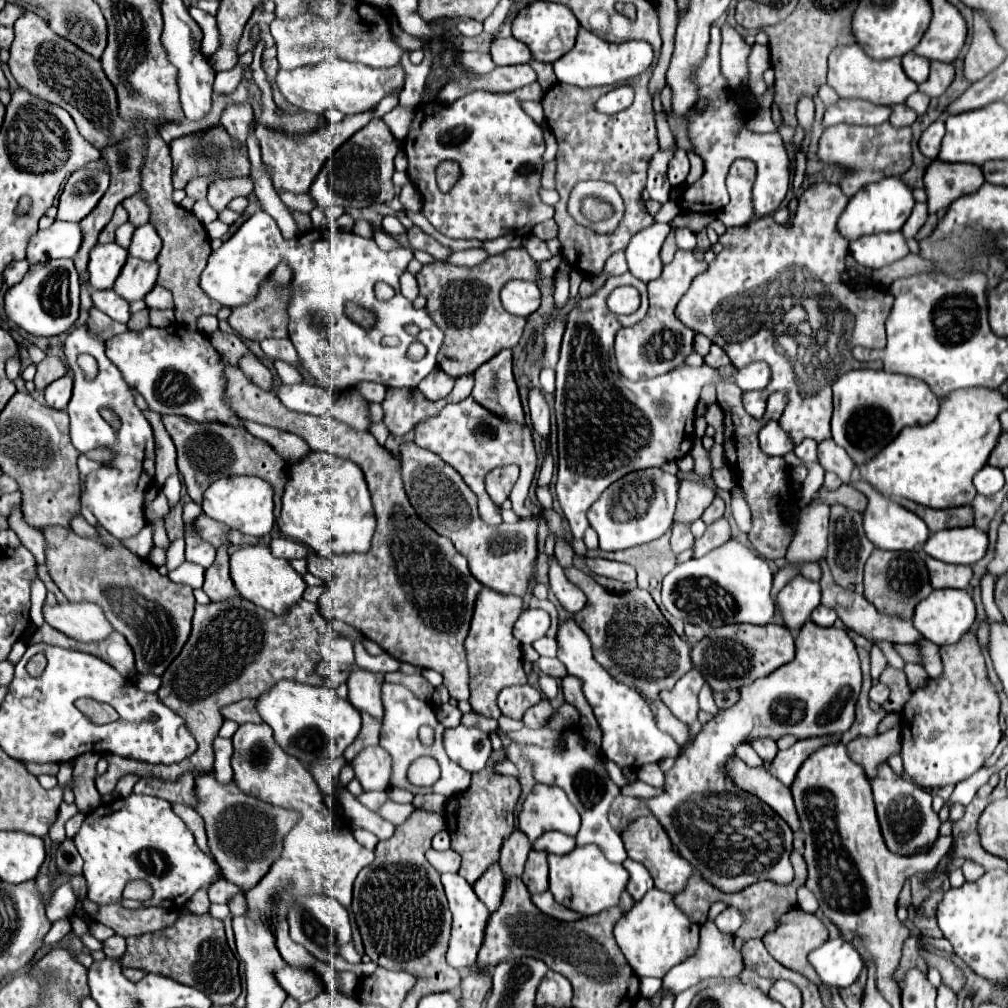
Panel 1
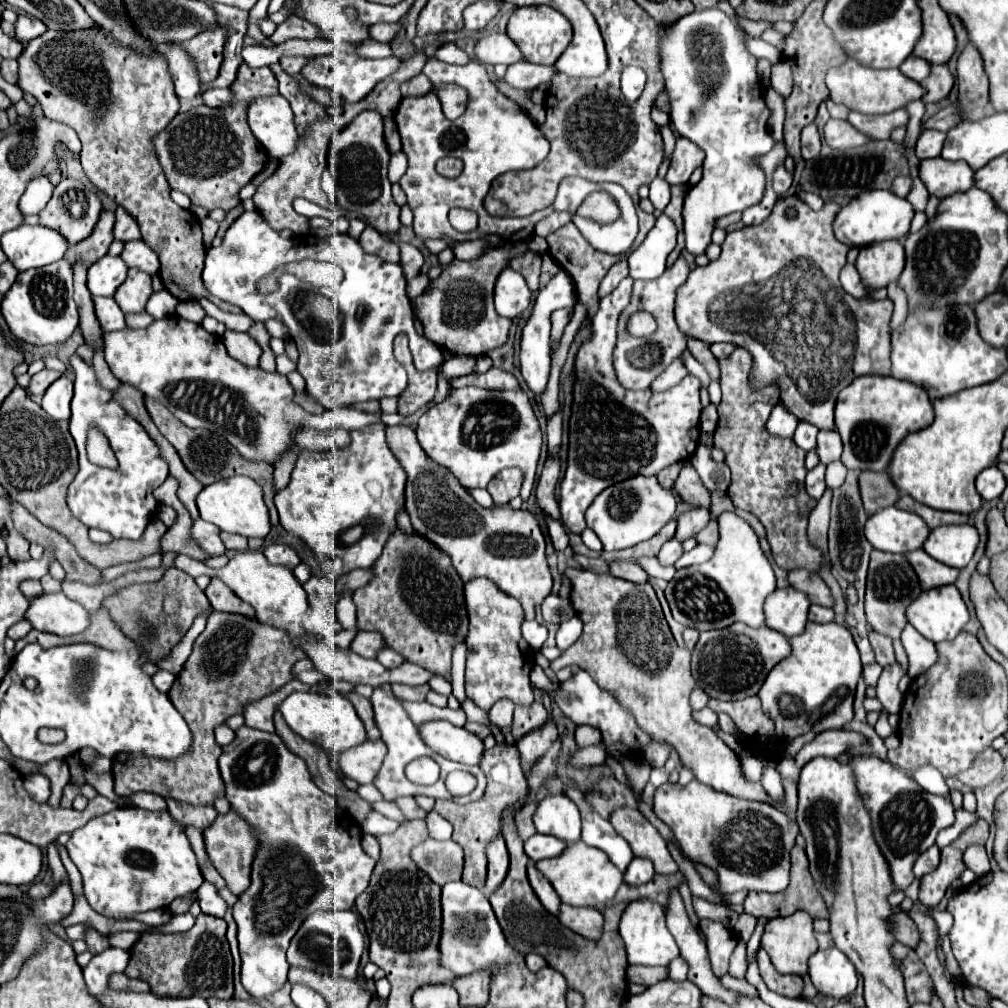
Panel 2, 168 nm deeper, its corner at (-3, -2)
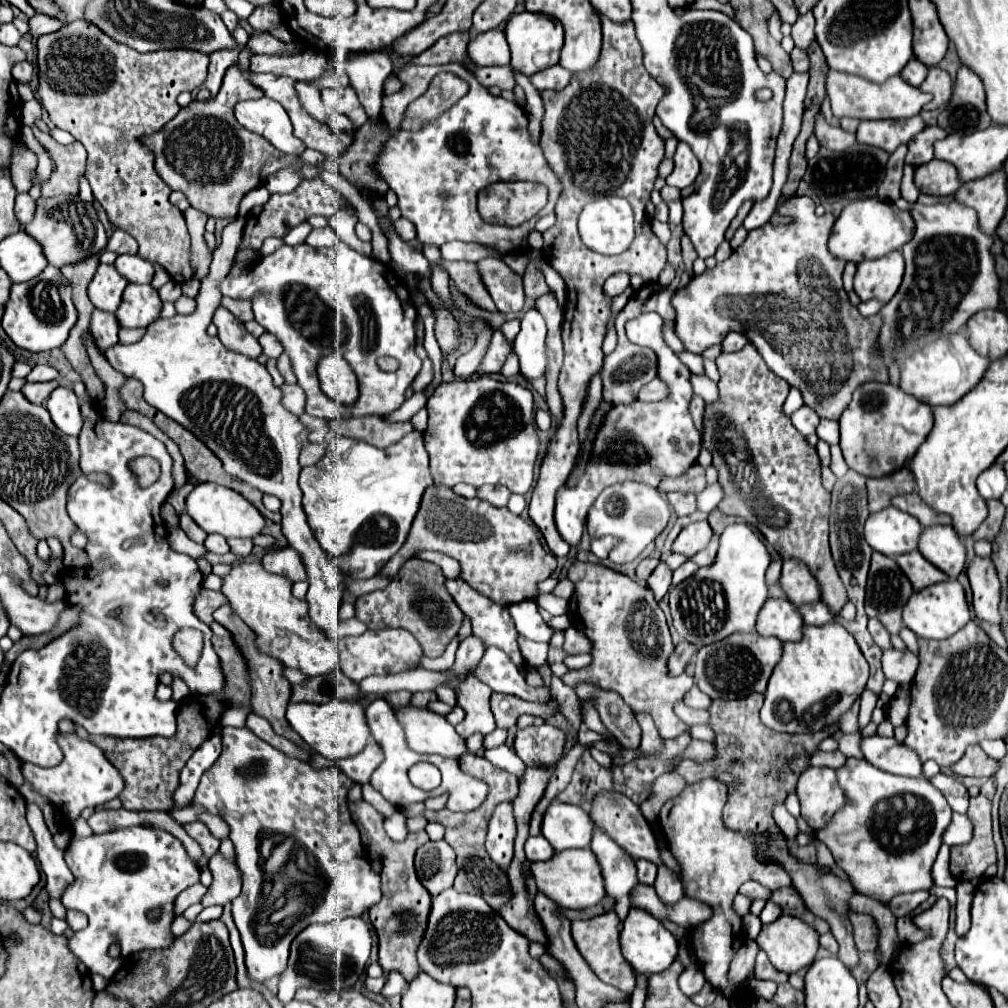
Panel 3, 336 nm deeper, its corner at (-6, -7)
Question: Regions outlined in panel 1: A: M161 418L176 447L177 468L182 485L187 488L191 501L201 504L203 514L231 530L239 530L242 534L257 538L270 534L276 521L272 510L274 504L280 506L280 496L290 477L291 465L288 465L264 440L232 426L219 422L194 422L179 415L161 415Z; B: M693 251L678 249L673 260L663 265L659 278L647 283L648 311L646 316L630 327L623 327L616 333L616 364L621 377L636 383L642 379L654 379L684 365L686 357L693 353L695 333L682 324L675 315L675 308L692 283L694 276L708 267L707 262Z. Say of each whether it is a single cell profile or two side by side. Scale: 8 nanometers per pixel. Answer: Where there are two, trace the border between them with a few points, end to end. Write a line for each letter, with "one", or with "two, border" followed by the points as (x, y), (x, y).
A: two, border (201, 503), (202, 493), (216, 479), (236, 474), (261, 477), (272, 489), (274, 503)
B: one

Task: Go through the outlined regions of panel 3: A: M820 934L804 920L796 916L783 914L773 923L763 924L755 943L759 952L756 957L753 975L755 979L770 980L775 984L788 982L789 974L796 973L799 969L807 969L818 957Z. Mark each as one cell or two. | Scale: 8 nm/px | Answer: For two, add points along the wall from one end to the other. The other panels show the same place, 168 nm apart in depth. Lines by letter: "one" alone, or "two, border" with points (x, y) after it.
A: two, border (760, 951), (772, 965), (788, 974)

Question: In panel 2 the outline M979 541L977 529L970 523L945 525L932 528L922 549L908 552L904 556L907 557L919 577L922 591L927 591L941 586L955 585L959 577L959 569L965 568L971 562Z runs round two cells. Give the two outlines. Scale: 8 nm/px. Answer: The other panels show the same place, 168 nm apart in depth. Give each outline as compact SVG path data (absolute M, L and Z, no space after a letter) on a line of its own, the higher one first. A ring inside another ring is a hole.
M951 524L932 528L922 549L947 566L962 569L971 562L980 538L975 526Z
M923 549L908 552L904 556L907 557L919 577L922 591L955 585L959 577L959 569L938 562Z

